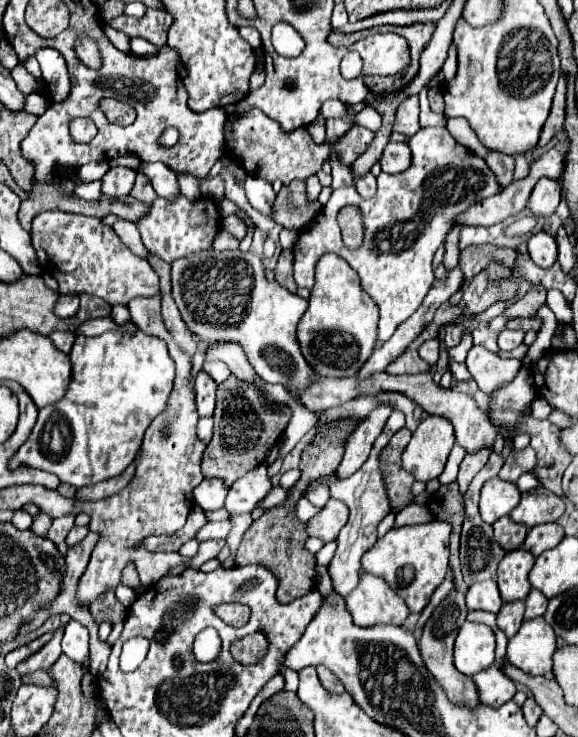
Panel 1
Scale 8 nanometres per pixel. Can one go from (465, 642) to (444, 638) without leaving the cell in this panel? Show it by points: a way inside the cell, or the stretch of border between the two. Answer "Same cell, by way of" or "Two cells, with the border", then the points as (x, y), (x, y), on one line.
Two cells, with the border (467, 620), (462, 623), (458, 631), (454, 643), (453, 660), (456, 669), (460, 673), (472, 676)

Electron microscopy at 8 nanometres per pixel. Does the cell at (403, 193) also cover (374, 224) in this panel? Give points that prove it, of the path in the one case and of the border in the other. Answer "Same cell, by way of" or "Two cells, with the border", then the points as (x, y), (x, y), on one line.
Same cell, by way of (395, 212)

